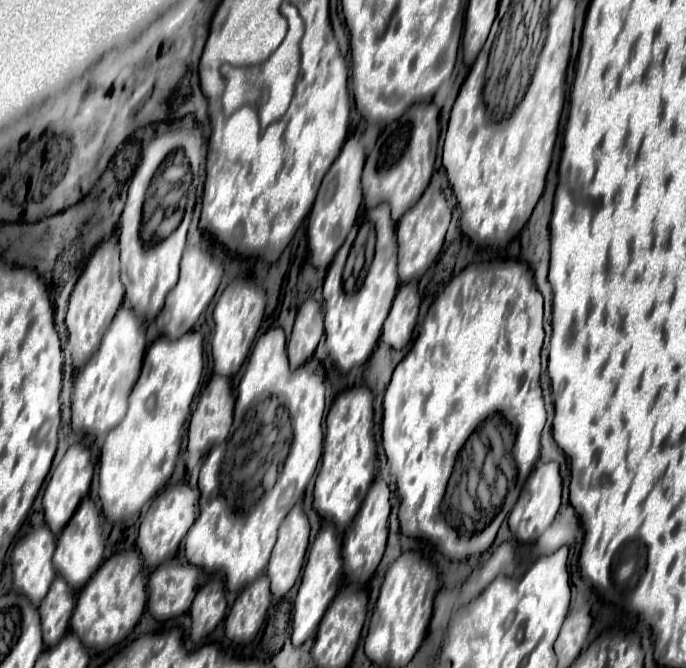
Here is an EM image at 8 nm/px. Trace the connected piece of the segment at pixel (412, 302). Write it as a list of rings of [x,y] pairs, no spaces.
[[[417,281],[401,283],[391,311],[385,319],[383,325],[383,335],[381,339],[389,343],[393,349],[401,349],[411,341],[415,323],[417,323],[417,311],[419,311],[419,291],[417,291]]]

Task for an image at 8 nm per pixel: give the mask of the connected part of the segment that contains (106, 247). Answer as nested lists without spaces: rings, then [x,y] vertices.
[[[109,237],[103,239],[91,253],[69,299],[69,311],[67,311],[69,349],[71,349],[73,365],[77,369],[85,365],[89,355],[93,355],[93,351],[97,349],[97,343],[101,341],[101,335],[107,331],[121,301],[123,301],[123,283],[119,279],[119,251],[117,251],[117,241]]]

